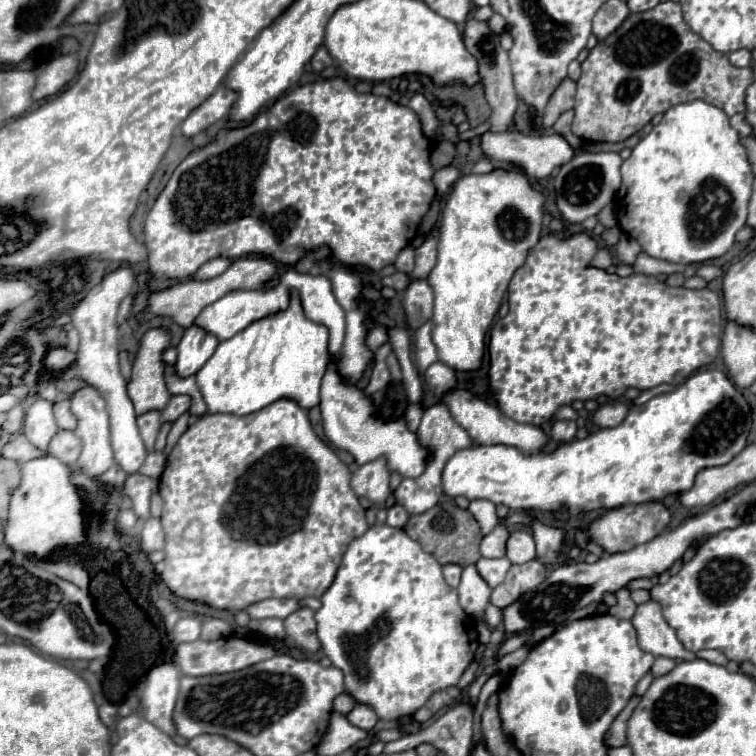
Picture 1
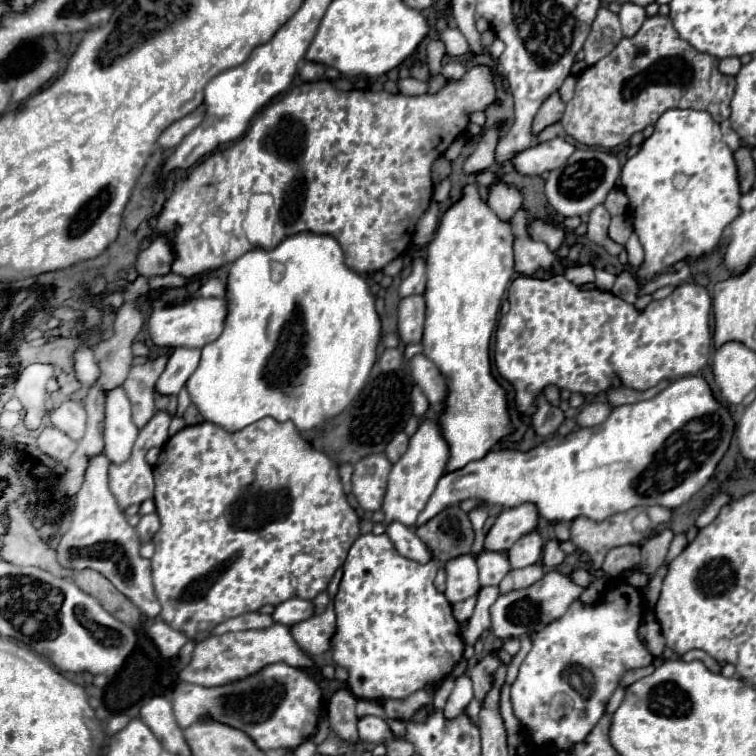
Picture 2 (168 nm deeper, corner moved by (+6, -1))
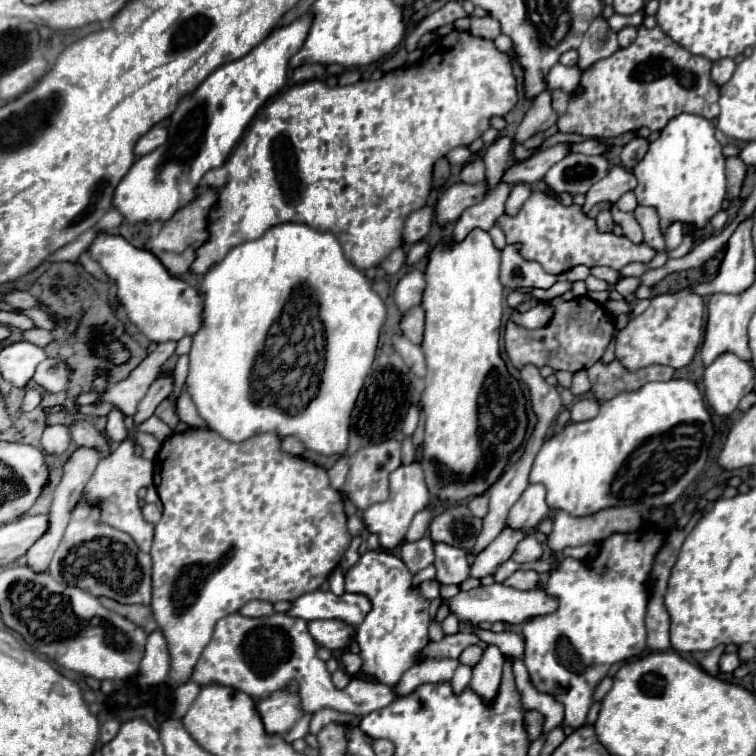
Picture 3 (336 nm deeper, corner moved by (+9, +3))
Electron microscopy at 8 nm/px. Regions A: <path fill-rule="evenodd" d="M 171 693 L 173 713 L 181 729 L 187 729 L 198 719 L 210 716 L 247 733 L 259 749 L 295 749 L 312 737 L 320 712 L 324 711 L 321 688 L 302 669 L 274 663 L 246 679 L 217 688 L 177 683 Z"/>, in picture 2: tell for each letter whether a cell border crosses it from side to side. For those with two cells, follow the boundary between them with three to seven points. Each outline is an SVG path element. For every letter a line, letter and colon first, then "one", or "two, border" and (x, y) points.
A: one

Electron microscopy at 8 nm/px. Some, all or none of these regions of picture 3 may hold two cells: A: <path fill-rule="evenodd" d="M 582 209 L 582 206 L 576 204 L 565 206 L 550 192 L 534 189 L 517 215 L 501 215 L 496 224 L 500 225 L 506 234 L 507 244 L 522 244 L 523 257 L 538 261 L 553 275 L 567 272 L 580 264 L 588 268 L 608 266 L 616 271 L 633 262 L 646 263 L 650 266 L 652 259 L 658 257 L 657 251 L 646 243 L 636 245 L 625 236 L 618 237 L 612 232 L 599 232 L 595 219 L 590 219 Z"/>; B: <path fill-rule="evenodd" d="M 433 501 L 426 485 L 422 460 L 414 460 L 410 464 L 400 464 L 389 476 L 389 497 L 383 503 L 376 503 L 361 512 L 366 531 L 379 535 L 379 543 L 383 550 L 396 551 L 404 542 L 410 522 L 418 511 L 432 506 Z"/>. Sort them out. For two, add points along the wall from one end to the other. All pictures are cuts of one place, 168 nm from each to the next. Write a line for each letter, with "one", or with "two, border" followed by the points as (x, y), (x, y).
A: one
B: one

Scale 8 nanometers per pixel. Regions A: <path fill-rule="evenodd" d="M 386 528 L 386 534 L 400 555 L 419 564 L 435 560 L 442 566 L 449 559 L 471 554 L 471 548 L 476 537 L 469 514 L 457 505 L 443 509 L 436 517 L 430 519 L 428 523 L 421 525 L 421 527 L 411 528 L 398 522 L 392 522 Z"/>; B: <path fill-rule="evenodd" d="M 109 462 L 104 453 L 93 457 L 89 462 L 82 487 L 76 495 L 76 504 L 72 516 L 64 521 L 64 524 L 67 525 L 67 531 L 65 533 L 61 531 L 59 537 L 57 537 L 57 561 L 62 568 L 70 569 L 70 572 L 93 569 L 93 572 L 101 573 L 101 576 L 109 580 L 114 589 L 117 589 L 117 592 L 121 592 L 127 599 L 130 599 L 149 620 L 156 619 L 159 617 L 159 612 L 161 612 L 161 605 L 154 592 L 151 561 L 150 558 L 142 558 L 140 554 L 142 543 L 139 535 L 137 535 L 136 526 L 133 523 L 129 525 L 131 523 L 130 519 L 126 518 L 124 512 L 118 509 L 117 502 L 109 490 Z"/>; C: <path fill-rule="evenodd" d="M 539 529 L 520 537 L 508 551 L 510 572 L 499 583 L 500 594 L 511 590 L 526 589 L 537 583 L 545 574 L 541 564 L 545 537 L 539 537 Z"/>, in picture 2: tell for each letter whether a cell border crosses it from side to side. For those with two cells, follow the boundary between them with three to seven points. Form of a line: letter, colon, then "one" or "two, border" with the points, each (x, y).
A: two, border (414, 528), (416, 535), (431, 552), (432, 559)
B: one
C: two, border (540, 562), (525, 566), (511, 569)

